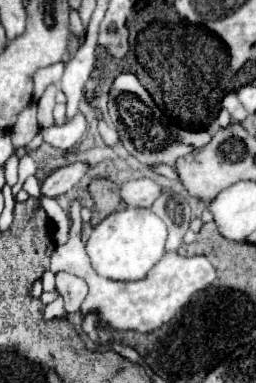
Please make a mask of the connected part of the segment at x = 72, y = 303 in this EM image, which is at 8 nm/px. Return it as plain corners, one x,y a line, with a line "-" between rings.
60,272
56,274
56,290
64,298
64,312
72,314
80,308
82,300
86,298
86,284
80,278
74,278
72,274

